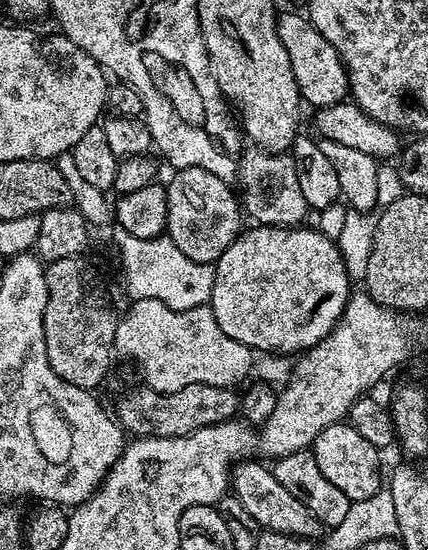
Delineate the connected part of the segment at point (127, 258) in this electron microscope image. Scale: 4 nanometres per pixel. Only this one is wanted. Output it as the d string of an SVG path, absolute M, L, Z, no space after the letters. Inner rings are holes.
M122 233L118 241L118 257L122 260L122 273L126 276L126 289L133 300L160 299L176 311L188 311L210 300L214 282L214 265L196 263L176 247L168 235L152 239L138 239L136 235Z

